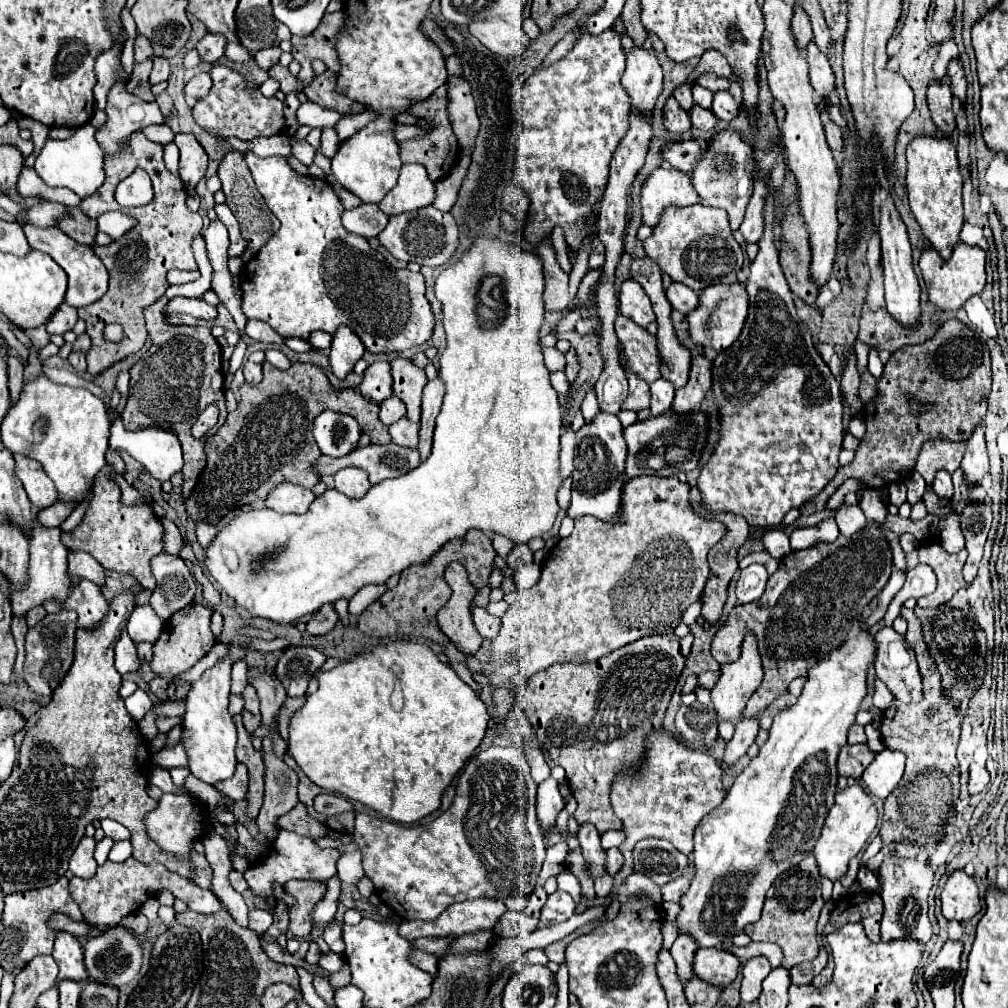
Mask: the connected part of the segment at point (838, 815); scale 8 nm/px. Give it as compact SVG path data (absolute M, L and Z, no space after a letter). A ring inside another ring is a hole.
M851 782L845 790L839 790L835 794L835 804L831 806L825 818L821 838L817 840L813 850L821 876L837 882L847 872L849 860L857 856L857 852L865 846L869 834L875 830L875 824L877 824L877 808L869 798L869 794L857 782Z

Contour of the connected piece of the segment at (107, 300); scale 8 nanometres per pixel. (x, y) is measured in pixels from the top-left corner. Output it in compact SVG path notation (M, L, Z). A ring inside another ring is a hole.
M135 132L129 138L129 144L123 152L104 158L104 170L107 178L103 186L81 200L81 210L89 214L91 218L109 212L109 210L123 210L127 214L133 214L139 224L131 232L127 232L123 238L113 240L107 248L95 248L95 254L103 260L107 272L109 272L109 288L105 296L89 306L79 308L79 318L87 324L87 334L91 338L91 350L87 352L87 370L91 376L99 376L113 364L129 358L135 354L147 340L145 330L145 308L155 304L165 290L169 288L165 274L171 268L179 270L197 270L197 262L191 250L193 236L201 232L203 220L197 212L191 212L185 204L187 192L181 178L167 170L163 162L163 144L151 142L145 138L143 132ZM135 168L143 168L153 182L155 196L149 204L141 208L121 208L115 200L115 188L121 180L125 180ZM107 324L121 324L123 326L123 338L119 342L109 342L103 336L103 328Z

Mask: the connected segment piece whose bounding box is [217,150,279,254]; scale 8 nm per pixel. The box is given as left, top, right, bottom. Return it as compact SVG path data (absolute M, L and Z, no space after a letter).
M233 150L231 154L225 156L225 160L219 164L219 172L217 176L221 178L223 184L223 192L227 196L227 206L233 210L239 226L241 226L241 234L247 240L247 246L251 248L253 254L257 254L261 250L261 246L267 244L267 240L279 230L279 222L277 216L267 208L265 200L261 198L261 194L255 190L255 182L251 178L251 172L243 160L243 154Z

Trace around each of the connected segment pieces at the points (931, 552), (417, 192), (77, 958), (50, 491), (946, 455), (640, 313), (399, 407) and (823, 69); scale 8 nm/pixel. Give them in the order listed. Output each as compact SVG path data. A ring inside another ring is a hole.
M929 542L919 548L919 562L931 566L937 574L937 590L925 598L919 598L917 604L923 608L935 608L953 598L953 594L967 586L963 580L963 564L967 560L967 550L961 550L959 554L947 554L941 544Z
M403 164L397 184L379 202L379 208L387 216L395 216L431 206L435 196L437 196L437 188L435 182L427 176L425 166Z
M59 932L51 956L59 966L59 980L75 980L75 982L87 980L89 974L85 974L83 948L79 946L75 936L67 932Z
M15 454L13 458L15 458L15 474L21 480L31 504L41 510L57 502L57 490L51 478L47 478L47 474L43 472L41 464L21 454Z
M929 440L921 448L921 454L917 456L915 471L918 472L925 482L933 482L937 470L953 472L959 468L961 458L965 452L965 444L961 442L949 442L949 440Z
M635 280L623 282L621 294L619 294L619 314L623 314L625 318L631 318L643 328L647 328L647 324L655 320L651 300L639 282Z
M391 396L385 402L381 402L379 420L381 420L383 426L391 426L393 422L401 420L403 416L405 416L405 404L397 396Z
M815 42L809 44L807 48L807 64L809 64L809 78L811 78L811 86L815 88L817 94L827 96L833 88L835 76L833 70L829 66L827 56L817 48Z

